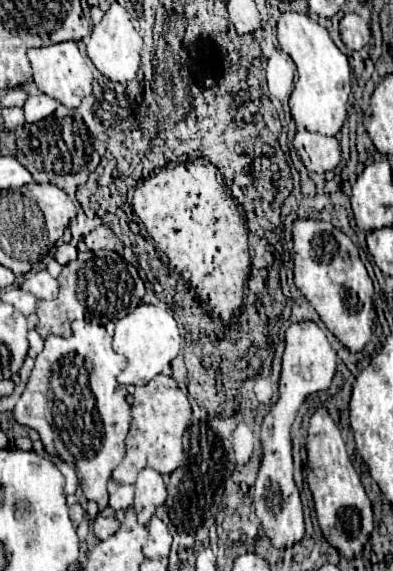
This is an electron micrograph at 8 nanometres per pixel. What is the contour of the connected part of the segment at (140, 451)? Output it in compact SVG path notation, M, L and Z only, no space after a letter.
M157 375L143 387L135 387L135 401L131 405L131 429L125 441L125 457L119 467L113 471L113 481L117 483L135 483L137 473L143 467L151 467L161 475L173 473L185 463L183 435L191 421L191 403L187 395L179 389L173 377Z

